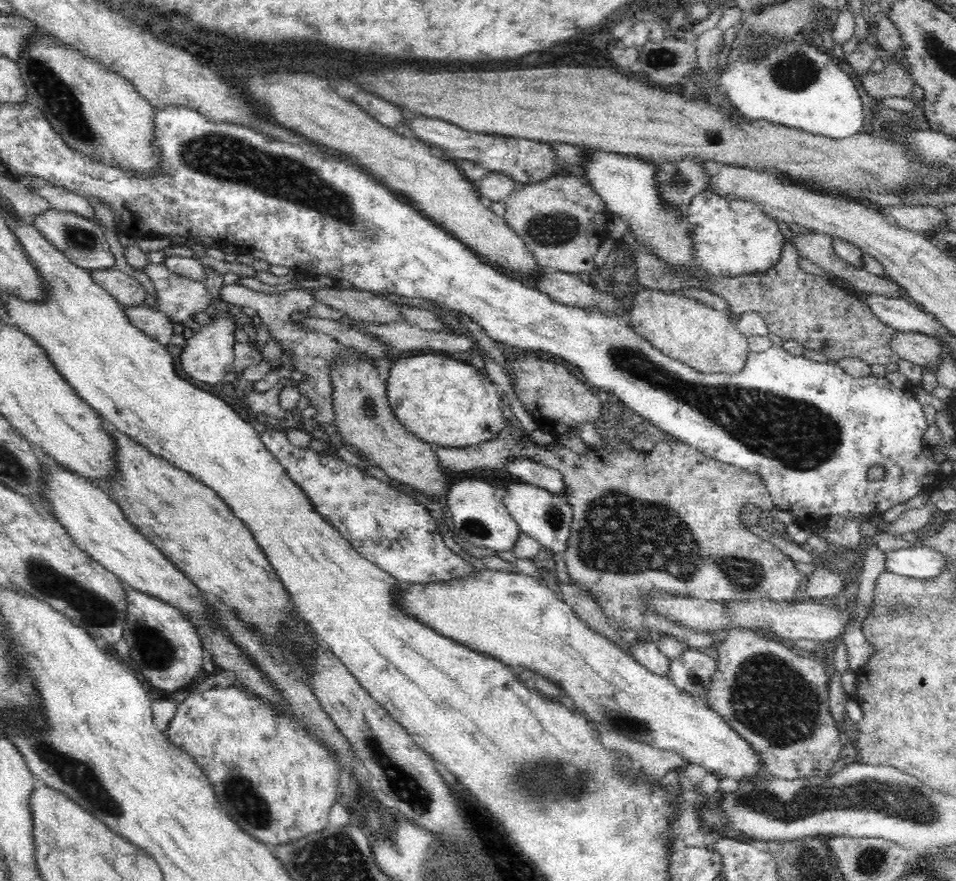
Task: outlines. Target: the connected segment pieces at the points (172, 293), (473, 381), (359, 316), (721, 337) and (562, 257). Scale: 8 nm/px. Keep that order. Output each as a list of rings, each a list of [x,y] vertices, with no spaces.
[[[150,262],[143,270],[154,283],[160,312],[167,314],[173,323],[184,324],[193,320],[197,312],[204,312],[213,296],[204,281],[172,272],[164,264]]]
[[[421,354],[398,359],[387,369],[386,390],[391,409],[408,432],[423,441],[434,446],[462,448],[511,431],[509,421],[502,416],[503,395],[470,361]]]
[[[338,285],[315,289],[315,300],[328,304],[334,310],[340,310],[353,320],[364,323],[384,324],[404,321],[399,308],[404,304],[384,299],[370,291],[358,288],[344,289]]]
[[[644,288],[635,294],[630,311],[625,320],[634,332],[641,334],[653,348],[664,355],[680,360],[692,369],[704,373],[737,373],[745,365],[748,351],[748,337],[744,336],[735,322],[732,313],[716,310],[698,299],[675,294],[661,289]]]
[[[561,173],[558,176],[550,176],[548,180],[542,182],[520,184],[506,200],[505,206],[504,217],[508,226],[524,241],[527,250],[535,256],[543,271],[579,273],[584,276],[598,274],[594,255],[600,244],[610,237],[607,224],[612,214],[608,211],[604,200],[592,189],[586,177]]]

